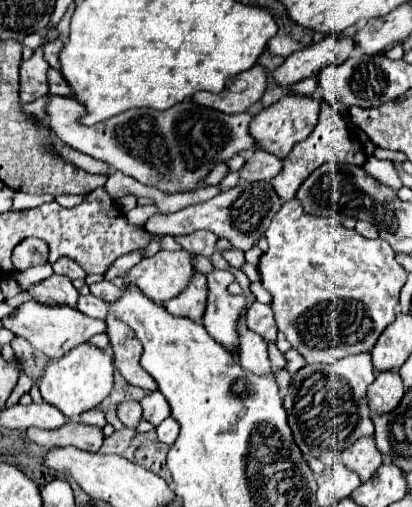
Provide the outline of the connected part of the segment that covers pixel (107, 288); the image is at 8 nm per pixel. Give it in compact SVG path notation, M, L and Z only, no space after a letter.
M111 281L93 283L93 285L89 285L89 289L91 289L92 295L99 297L99 299L103 299L103 301L107 301L107 303L117 301L117 299L119 299L119 295L121 295L121 289Z

